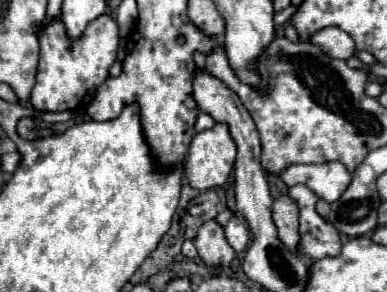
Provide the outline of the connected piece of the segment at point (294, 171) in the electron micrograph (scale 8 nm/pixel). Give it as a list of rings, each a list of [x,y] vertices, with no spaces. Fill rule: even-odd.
[[[340,161],[322,163],[322,165],[288,165],[284,171],[278,173],[278,179],[284,181],[288,187],[298,183],[308,185],[318,197],[326,199],[328,203],[336,201],[350,183],[350,173]]]

